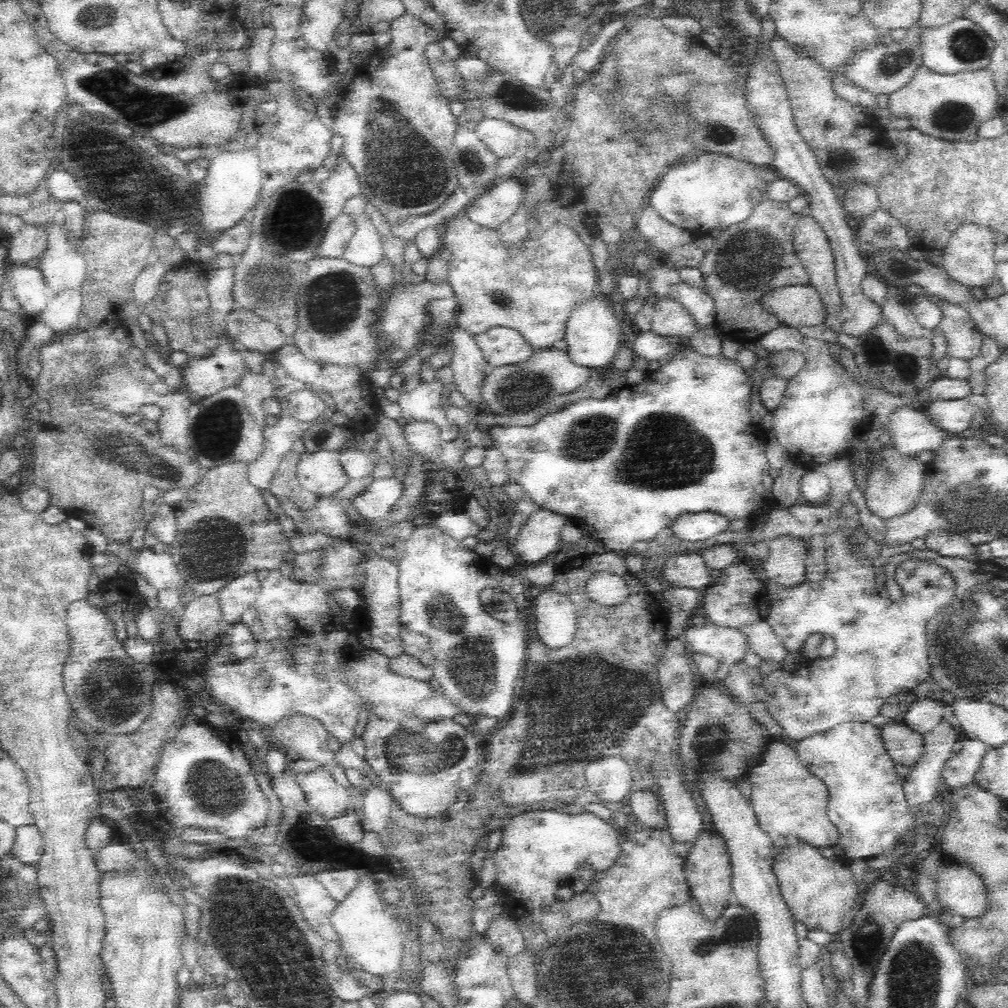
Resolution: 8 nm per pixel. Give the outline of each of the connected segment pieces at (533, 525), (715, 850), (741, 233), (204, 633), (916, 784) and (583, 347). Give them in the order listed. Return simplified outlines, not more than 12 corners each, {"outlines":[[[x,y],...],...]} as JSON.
{"outlines":[[[536,508],[512,540],[520,564],[560,550],[562,514]],[[718,832],[692,844],[684,876],[702,916],[732,904],[732,862]],[[768,198],[700,262],[714,326],[744,346],[780,328],[760,304],[810,284],[802,214]],[[218,594],[198,596],[180,618],[182,640],[220,640]],[[952,712],[924,734],[924,754],[904,780],[914,816],[940,798],[942,772],[958,748]],[[610,300],[572,312],[564,340],[574,364],[604,370],[622,348]]]}

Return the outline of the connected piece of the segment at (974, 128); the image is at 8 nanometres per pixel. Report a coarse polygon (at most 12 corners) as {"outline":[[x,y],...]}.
{"outline":[[926,66],[888,96],[894,118],[960,142],[998,116],[988,68]]}

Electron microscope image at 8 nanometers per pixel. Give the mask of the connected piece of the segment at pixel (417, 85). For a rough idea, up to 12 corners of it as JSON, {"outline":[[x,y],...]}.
{"outline":[[406,12],[332,106],[362,196],[438,212],[460,130]]}

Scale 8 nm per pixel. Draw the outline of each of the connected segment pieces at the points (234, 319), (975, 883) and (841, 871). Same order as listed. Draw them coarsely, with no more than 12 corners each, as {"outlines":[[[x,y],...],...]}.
{"outlines":[[[250,310],[226,314],[226,328],[240,348],[280,354],[294,338]],[[960,864],[938,870],[936,900],[954,916],[988,910],[978,874]],[[798,840],[774,872],[794,920],[838,938],[858,898],[848,860]]]}

